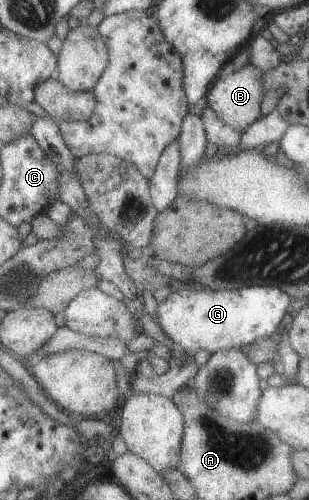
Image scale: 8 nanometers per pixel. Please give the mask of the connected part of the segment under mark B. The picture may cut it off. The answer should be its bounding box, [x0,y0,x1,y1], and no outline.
[206,63,265,133]

